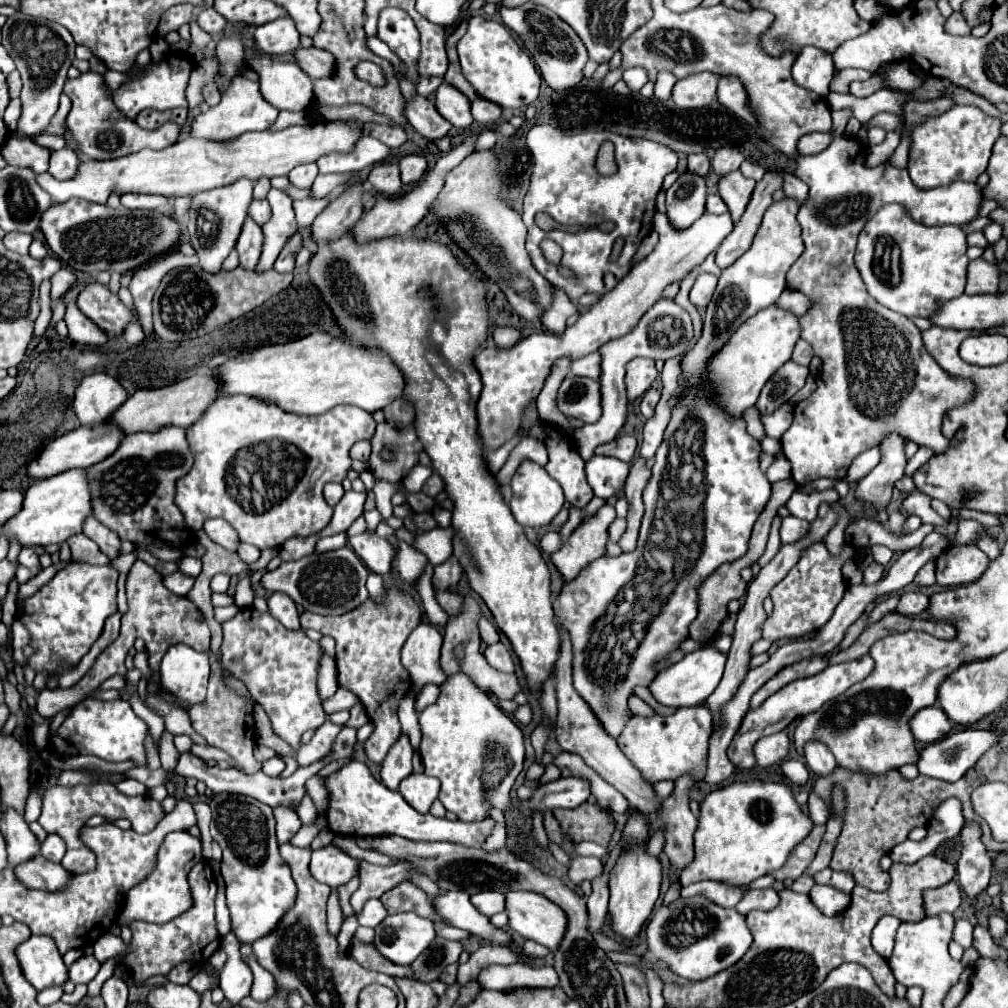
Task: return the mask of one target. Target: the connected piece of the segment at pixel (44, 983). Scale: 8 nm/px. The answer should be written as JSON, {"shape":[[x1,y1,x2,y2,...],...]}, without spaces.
{"shape":[[30,936,16,948,18,962,26,980,40,992,44,988,62,986,68,980,68,968,48,936]]}

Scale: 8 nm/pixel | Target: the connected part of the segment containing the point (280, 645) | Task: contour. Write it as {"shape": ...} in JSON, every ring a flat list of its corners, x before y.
{"shape":[[254,606,242,608,232,620,224,622,222,628,222,664,246,684,252,698,266,710,274,734,298,750,302,734,310,728,318,728,326,720,316,690,318,642,312,642,302,630,294,632,284,628,270,612,260,614]]}

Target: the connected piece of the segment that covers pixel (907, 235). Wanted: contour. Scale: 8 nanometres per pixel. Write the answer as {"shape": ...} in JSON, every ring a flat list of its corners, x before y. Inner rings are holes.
{"shape":[[890,204,866,222,858,236,854,262,870,296,882,306,910,318,930,318,940,310,940,304,964,294,966,234,952,224,924,226,906,216,902,206]]}

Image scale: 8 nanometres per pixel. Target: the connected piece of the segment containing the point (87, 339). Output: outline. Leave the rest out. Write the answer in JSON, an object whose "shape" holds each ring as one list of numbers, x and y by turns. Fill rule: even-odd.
{"shape":[[76,302,68,304,64,322,68,326,70,340,74,340,78,344,84,344,84,346,102,346,102,344,106,344,110,340,110,336,102,328,98,328,88,316,84,316,78,310]]}

